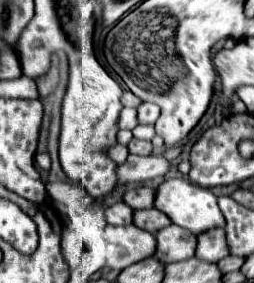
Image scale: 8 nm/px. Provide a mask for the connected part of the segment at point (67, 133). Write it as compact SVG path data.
M80 55L76 57L70 65L70 83L68 91L64 95L64 103L61 106L61 131L59 136L58 155L62 163L64 173L72 179L84 185L84 189L96 199L108 195L116 187L116 163L108 157L108 149L116 145L116 133L118 133L118 115L120 115L120 97L122 97L122 87L108 75L108 71L96 61L88 63L88 59Z

